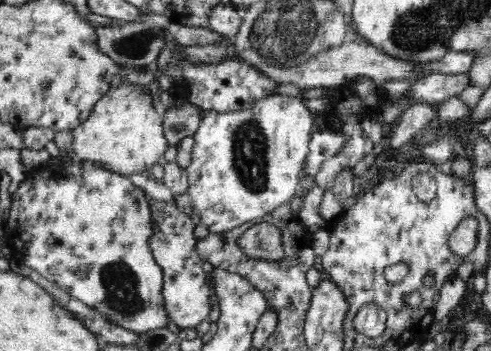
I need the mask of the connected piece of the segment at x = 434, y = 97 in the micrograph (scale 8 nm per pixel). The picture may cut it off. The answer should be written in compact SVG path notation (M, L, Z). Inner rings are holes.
M466 73L425 75L413 80L411 90L403 98L409 98L413 102L441 104L453 96L459 97L468 86L469 77Z

